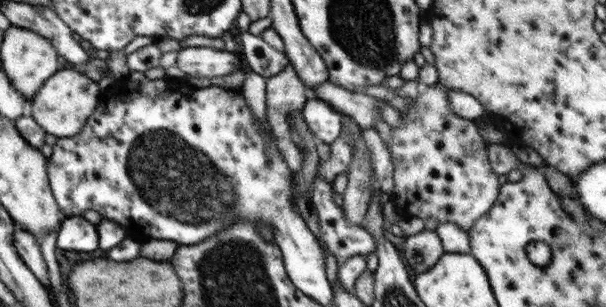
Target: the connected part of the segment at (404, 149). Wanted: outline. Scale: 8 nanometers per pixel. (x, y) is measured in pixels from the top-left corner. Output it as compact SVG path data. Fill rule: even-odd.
M438 82L428 86L428 90L413 99L414 104L402 112L404 122L398 127L391 127L392 136L385 142L394 164L395 187L392 196L397 211L402 215L416 217L422 221L434 218L438 226L452 223L462 230L469 231L474 222L485 216L494 206L501 184L498 181L499 174L489 165L489 145L482 138L479 126L474 120L454 116L446 90L448 89Z

